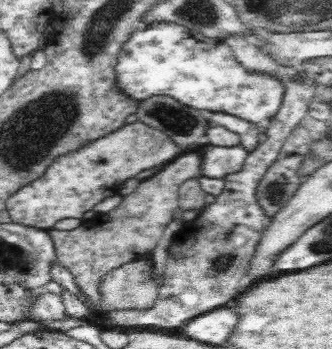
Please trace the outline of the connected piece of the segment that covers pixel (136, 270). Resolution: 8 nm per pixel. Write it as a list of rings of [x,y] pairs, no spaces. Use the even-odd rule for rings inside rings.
[[[143,257],[116,268],[100,280],[100,313],[122,309],[150,309],[160,286],[149,277],[152,264]]]

